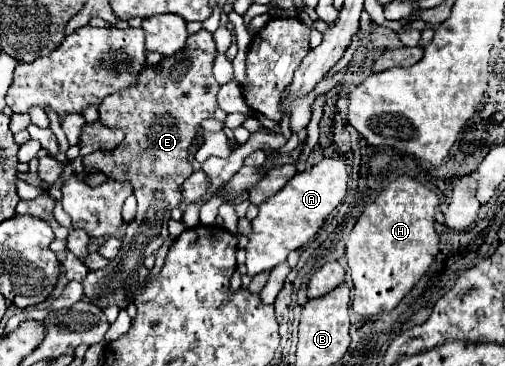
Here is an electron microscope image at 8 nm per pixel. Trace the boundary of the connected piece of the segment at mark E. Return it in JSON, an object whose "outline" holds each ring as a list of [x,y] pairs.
{"outline":[[[200,29],[188,37],[182,53],[164,57],[160,63],[146,67],[138,75],[134,87],[108,95],[102,101],[100,121],[110,129],[122,129],[126,137],[114,151],[86,155],[84,163],[100,169],[106,177],[130,183],[138,199],[138,213],[126,229],[120,255],[106,269],[90,271],[82,279],[84,301],[96,303],[98,307],[124,307],[126,295],[146,279],[148,269],[144,267],[144,257],[154,255],[166,241],[170,211],[180,203],[180,185],[194,171],[188,161],[188,147],[200,131],[200,123],[214,117],[218,107],[216,93],[220,85],[212,75],[216,55],[218,51],[212,33]]]}

